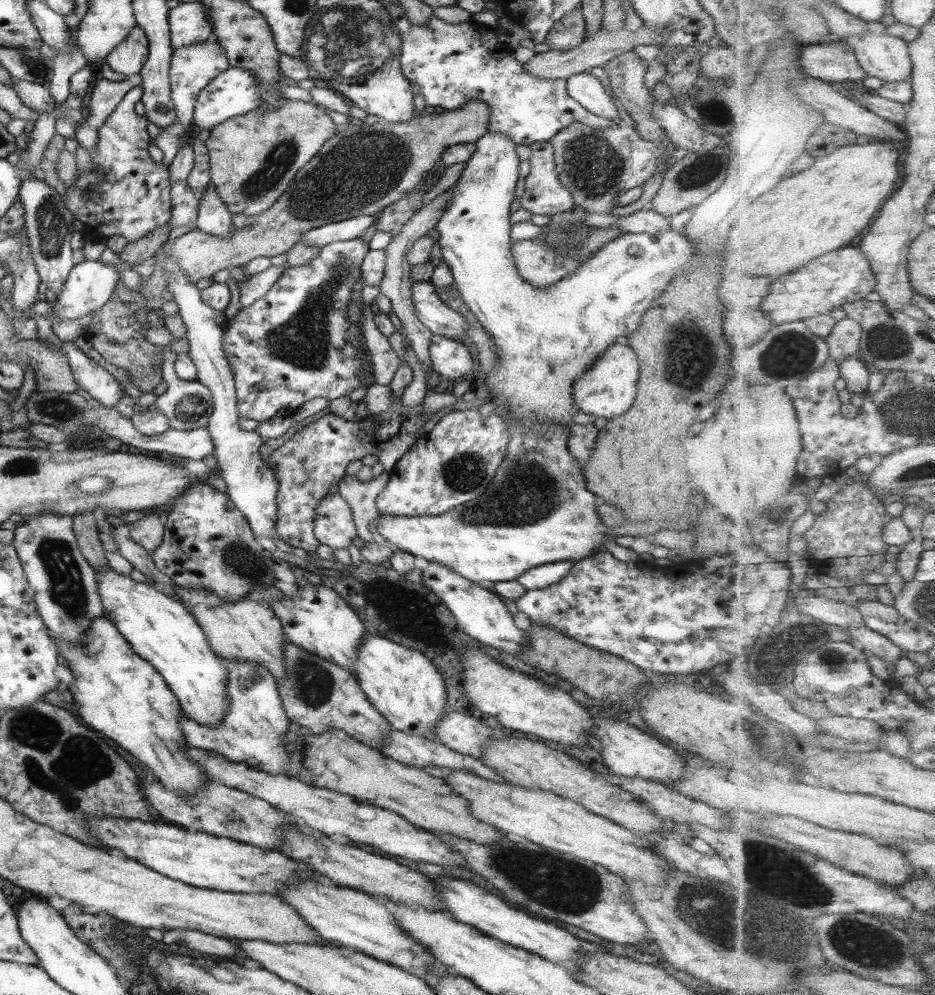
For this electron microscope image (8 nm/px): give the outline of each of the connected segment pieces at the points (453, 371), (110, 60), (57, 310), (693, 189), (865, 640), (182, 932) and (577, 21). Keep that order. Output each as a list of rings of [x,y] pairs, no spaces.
[[[432,333],[429,352],[433,370],[444,378],[455,379],[462,376],[472,379],[475,376],[475,356],[460,340]]]
[[[136,26],[119,46],[116,46],[104,59],[105,62],[124,77],[138,75],[147,63],[148,44],[146,33]]]
[[[84,259],[70,270],[57,301],[51,304],[52,311],[57,319],[77,319],[92,314],[110,301],[119,280],[120,274],[112,265],[104,265],[100,260]]]
[[[714,148],[705,152],[689,153],[680,158],[663,173],[661,186],[649,207],[668,218],[709,201],[709,197],[717,192],[729,175],[731,156],[728,148]]]
[[[868,625],[863,627],[846,627],[847,632],[853,637],[854,644],[864,648],[870,654],[875,654],[884,659],[890,666],[906,657],[906,650],[895,644]]]
[[[170,929],[163,933],[164,944],[174,944],[182,942],[183,946],[198,950],[203,954],[212,954],[220,960],[232,958],[238,954],[238,944],[235,944],[230,938],[220,938],[210,934],[204,934],[197,930],[188,929]]]
[[[581,7],[568,12],[558,20],[548,36],[544,44],[549,45],[551,50],[569,50],[579,46],[586,32],[586,24],[584,15],[582,15]]]

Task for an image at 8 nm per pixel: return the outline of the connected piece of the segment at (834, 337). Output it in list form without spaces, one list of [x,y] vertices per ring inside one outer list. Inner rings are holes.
[[[850,316],[838,321],[832,334],[826,338],[831,357],[842,364],[846,359],[857,356],[862,349],[864,333],[862,323]]]

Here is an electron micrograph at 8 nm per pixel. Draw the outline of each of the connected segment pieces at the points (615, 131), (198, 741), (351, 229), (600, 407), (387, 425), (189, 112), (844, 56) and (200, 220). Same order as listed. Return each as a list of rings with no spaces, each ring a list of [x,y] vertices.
[[[574,122],[549,140],[553,145],[556,172],[560,182],[574,197],[574,204],[588,212],[611,213],[618,206],[616,197],[643,185],[663,164],[665,148],[648,141],[628,124],[592,128]]]
[[[220,657],[222,666],[226,668],[228,676],[228,709],[222,721],[216,727],[200,725],[180,711],[180,728],[184,738],[191,747],[214,751],[228,761],[244,762],[266,773],[284,773],[288,776],[294,767],[291,763],[290,751],[283,743],[284,736],[290,727],[291,721],[284,710],[277,682],[264,668],[264,665],[252,661],[238,661]]]
[[[360,215],[356,218],[340,220],[340,222],[328,222],[320,228],[312,228],[312,230],[304,232],[300,241],[322,248],[331,242],[356,240],[356,238],[361,238],[366,230],[371,230],[376,220],[377,215]]]
[[[623,341],[612,343],[608,349],[602,351],[598,359],[592,361],[592,365],[578,375],[572,383],[572,398],[577,412],[592,414],[600,418],[610,420],[614,416],[624,414],[637,395],[637,381],[639,362],[636,352]]]
[[[387,390],[386,396],[390,407],[385,412],[370,412],[359,421],[346,421],[337,414],[328,413],[302,427],[269,455],[270,466],[278,480],[274,531],[290,547],[304,548],[308,553],[317,550],[320,543],[313,530],[316,506],[329,494],[330,488],[338,485],[340,479],[347,475],[346,466],[349,462],[362,460],[368,454],[376,454],[377,462],[382,463],[383,470],[391,471],[412,443],[424,435],[424,424],[440,412],[438,410],[426,418],[418,419],[424,412],[423,402],[406,407],[402,405],[401,397],[390,390]]]
[[[215,40],[204,43],[176,48],[173,51],[170,68],[169,82],[171,87],[171,100],[175,106],[176,121],[168,127],[164,127],[156,136],[156,146],[164,153],[163,166],[168,168],[172,165],[176,154],[182,144],[180,138],[184,132],[190,130],[193,122],[194,107],[200,92],[208,84],[229,67],[229,61],[224,48]]]
[[[844,40],[802,46],[799,64],[805,77],[830,83],[855,81],[860,85],[869,78],[854,48]]]
[[[210,182],[198,198],[199,211],[196,226],[206,234],[228,237],[237,228],[232,223],[232,211],[228,210],[226,203],[222,202],[218,196],[216,187]]]

